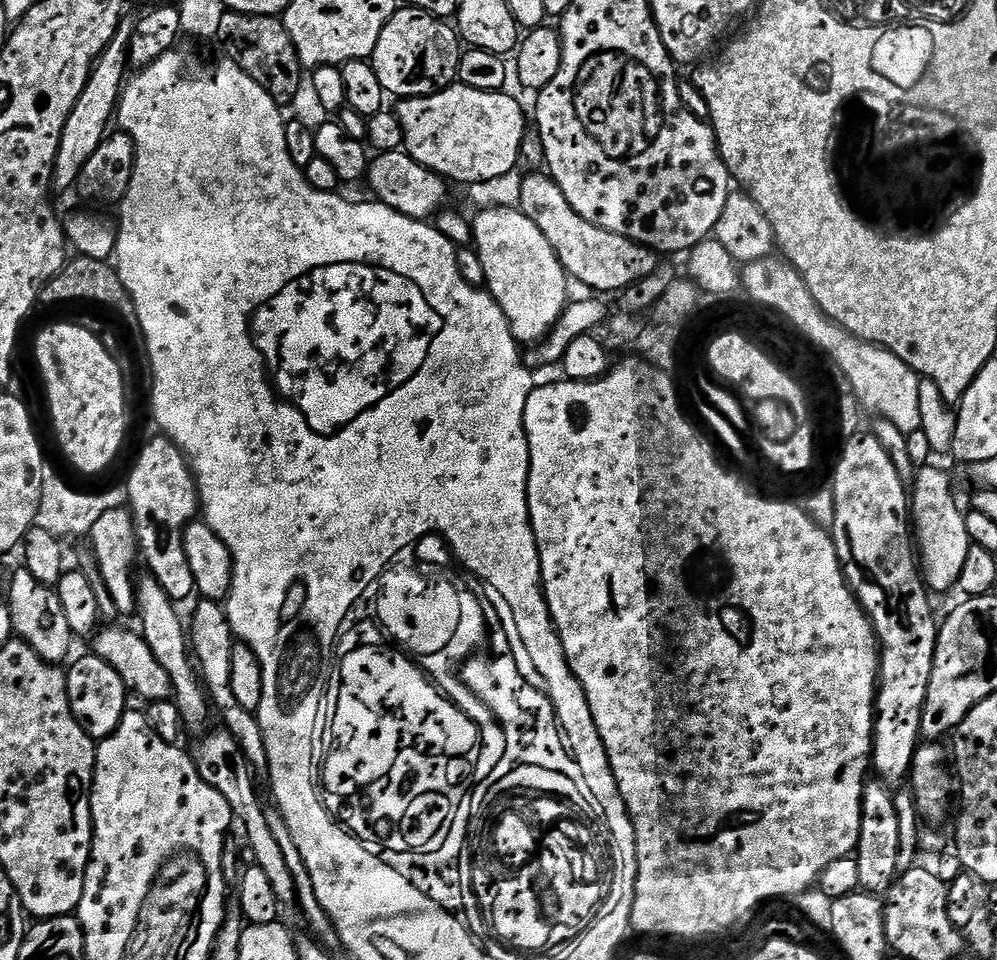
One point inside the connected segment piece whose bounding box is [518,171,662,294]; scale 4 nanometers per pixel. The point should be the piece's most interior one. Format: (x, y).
(607, 262)

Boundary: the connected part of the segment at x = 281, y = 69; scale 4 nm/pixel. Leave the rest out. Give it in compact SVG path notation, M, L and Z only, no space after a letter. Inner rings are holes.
M227 11L219 23L215 43L225 48L227 55L240 65L258 86L266 89L276 103L289 105L296 94L302 91L300 72L302 65L294 50L294 42L290 42L290 34L286 30L283 19L274 16L247 16L241 12Z

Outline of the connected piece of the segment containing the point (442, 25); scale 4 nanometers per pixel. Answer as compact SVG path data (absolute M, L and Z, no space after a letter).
M407 6L397 7L396 13L386 22L382 34L378 37L378 46L374 46L370 63L374 74L378 74L378 82L382 82L385 93L389 97L407 98L409 96L429 96L457 83L460 74L460 58L462 41L453 25L439 16L431 16L420 8Z

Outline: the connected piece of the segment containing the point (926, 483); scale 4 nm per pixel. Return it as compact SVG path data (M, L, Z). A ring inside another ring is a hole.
M936 464L921 467L915 473L910 492L910 512L925 587L935 595L954 590L959 585L963 563L972 543L966 529L966 514L956 500L952 480Z

